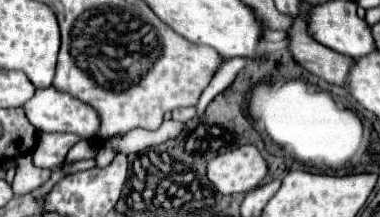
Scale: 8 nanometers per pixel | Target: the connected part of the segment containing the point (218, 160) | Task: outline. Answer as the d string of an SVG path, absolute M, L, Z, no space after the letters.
M244 145L216 155L208 163L208 179L224 195L248 193L268 175L268 163L256 145Z

